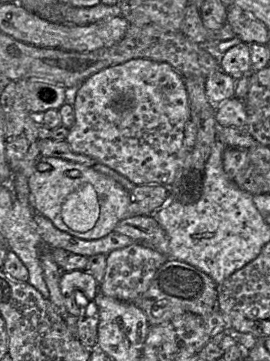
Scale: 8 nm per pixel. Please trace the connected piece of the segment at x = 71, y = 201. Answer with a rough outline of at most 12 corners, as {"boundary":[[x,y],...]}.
{"boundary":[[92,185],[71,192],[61,216],[72,230],[90,230],[99,216]]}

